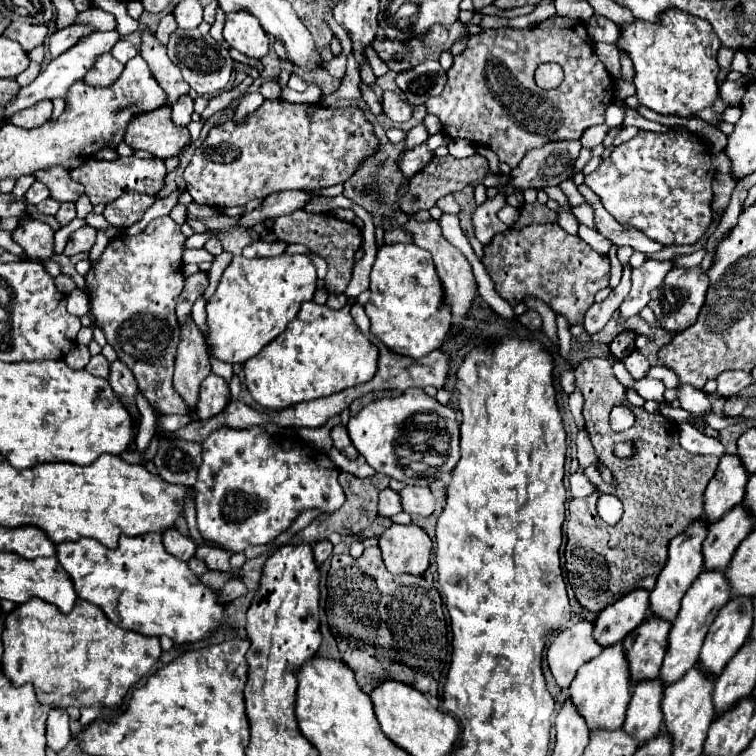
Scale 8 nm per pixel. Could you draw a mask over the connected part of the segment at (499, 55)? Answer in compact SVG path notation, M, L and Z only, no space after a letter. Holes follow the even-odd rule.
M551 15L549 19L541 21L539 25L535 27L529 27L529 29L513 29L513 27L499 27L499 29L483 29L483 33L479 35L471 35L469 41L467 41L467 47L463 53L459 53L455 59L453 59L453 67L447 71L447 87L441 91L441 95L437 97L431 97L427 99L425 107L429 113L437 115L441 119L441 125L443 125L443 131L445 135L449 135L451 139L467 139L475 145L491 145L491 149L497 153L499 161L501 163L507 163L511 169L519 165L519 161L523 159L523 155L533 149L533 147L543 147L545 143L551 143L551 141L569 141L569 139L581 139L583 131L587 127L593 127L593 125L599 125L599 123L605 123L605 109L609 107L609 103L613 103L613 77L607 73L605 65L599 61L597 53L595 53L595 43L593 39L589 37L585 25L577 19L571 19L571 17L561 17L561 15ZM541 63L557 63L563 67L565 71L565 79L563 83L557 87L557 89L551 89L551 91L543 91L535 85L535 79L533 79L533 73L535 69L541 65Z

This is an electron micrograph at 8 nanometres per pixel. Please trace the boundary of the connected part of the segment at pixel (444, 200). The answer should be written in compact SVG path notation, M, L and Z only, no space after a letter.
M445 195L445 197L441 197L439 201L437 201L437 207L443 211L443 213L459 213L459 205L457 205L457 201L453 199L453 195Z

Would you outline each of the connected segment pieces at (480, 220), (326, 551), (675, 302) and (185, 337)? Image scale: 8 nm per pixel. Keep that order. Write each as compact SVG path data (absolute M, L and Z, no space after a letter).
M497 195L493 199L487 199L483 205L479 205L473 213L473 227L475 227L475 237L487 245L495 233L501 233L507 229L505 223L499 221L497 211L505 205L505 195Z
M319 541L313 545L313 557L315 557L315 563L317 565L323 565L323 561L331 555L333 551L333 545L329 541Z
M697 265L697 267L673 267L663 283L651 291L651 301L649 301L649 309L657 315L657 319L663 323L663 327L667 331L681 331L691 327L697 317L699 311L705 303L705 295L707 295L707 273Z
M187 317L187 323L181 325L179 347L175 355L173 387L187 401L189 409L195 409L199 397L199 385L209 373L211 373L211 365L205 349L205 339L199 327L195 325L195 321Z

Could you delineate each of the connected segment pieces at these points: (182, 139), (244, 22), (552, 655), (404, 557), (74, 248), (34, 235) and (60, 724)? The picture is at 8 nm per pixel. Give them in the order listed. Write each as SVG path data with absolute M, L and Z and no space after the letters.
M165 105L131 119L125 133L125 143L131 149L145 149L157 159L171 159L191 143L191 135L189 129L175 127L175 123L171 123L171 107Z
M235 11L225 15L223 37L229 47L237 49L247 57L257 57L257 59L261 59L271 45L259 21L247 11Z
M579 619L569 629L555 633L555 637L551 639L545 659L559 689L567 689L575 679L577 669L603 651L593 639L591 631L593 623Z
M417 523L391 525L385 529L383 535L379 535L379 549L393 575L423 575L429 567L431 539Z
M85 225L85 227L81 227L81 229L77 229L75 233L71 233L69 235L69 243L65 245L65 255L67 257L73 257L73 255L77 255L77 253L83 253L83 251L89 251L91 247L93 247L93 243L95 243L95 229L93 227L89 227L89 225Z
M25 219L11 231L11 237L31 259L41 261L53 255L53 229L43 221Z
M53 707L49 711L45 729L47 729L47 747L51 747L53 751L61 751L71 741L69 715L61 707Z

